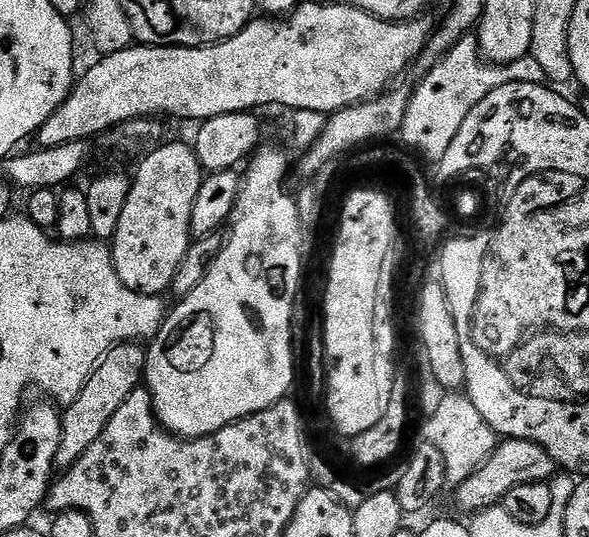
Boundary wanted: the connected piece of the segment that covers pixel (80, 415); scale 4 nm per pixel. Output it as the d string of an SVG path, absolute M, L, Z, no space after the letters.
M136 341L117 343L105 353L104 360L94 369L94 373L90 373L80 396L69 407L63 408L62 437L56 454L57 472L70 470L74 461L78 461L78 457L82 457L82 453L86 453L86 449L90 449L90 445L102 437L102 429L110 425L110 417L114 417L114 413L122 409L126 397L130 397L130 393L144 383L145 362L145 348Z

